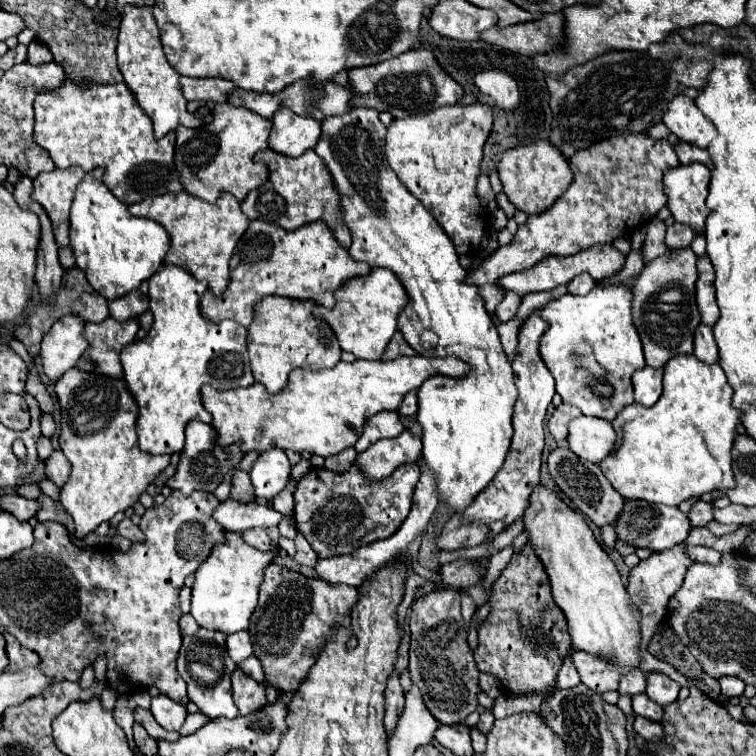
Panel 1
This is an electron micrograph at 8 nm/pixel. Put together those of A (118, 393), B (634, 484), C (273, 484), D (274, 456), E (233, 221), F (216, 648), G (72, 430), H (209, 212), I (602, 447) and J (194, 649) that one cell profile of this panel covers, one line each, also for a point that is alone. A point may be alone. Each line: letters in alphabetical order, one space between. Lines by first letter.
A G
B
C D
E H
F J
I

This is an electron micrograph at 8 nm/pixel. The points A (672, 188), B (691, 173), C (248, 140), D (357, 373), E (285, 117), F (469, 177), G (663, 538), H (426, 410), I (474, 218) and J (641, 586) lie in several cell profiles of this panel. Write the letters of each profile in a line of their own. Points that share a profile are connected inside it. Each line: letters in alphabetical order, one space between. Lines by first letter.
A B
C
D
E
F I
G
H
J

